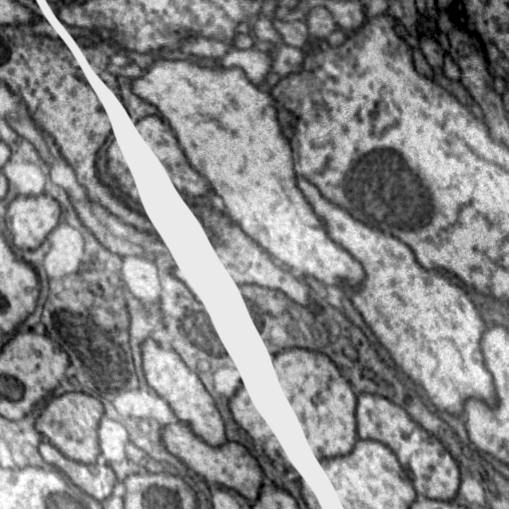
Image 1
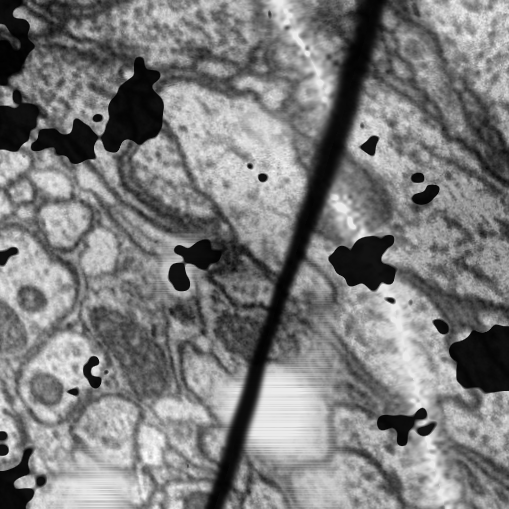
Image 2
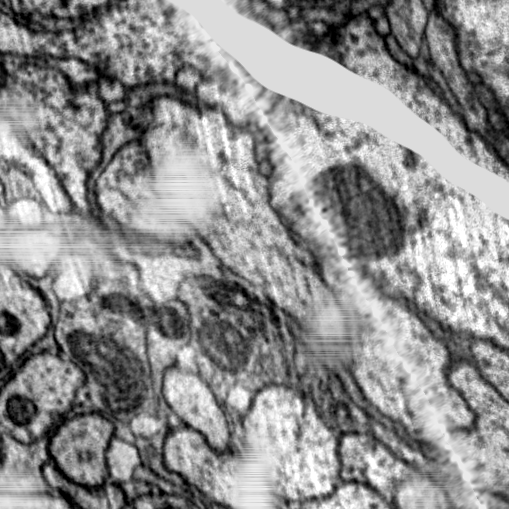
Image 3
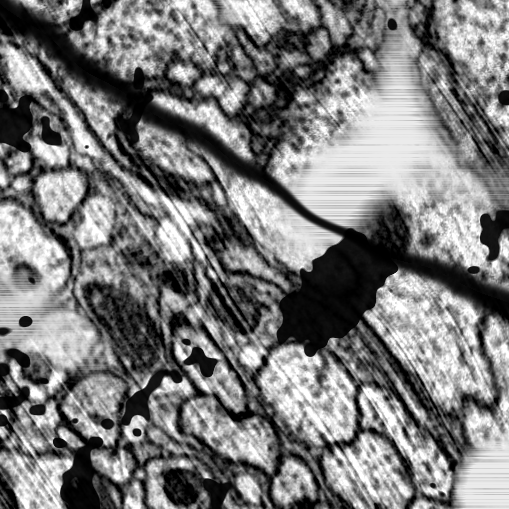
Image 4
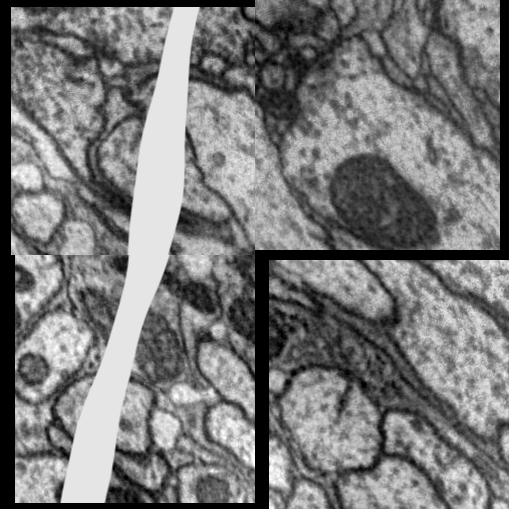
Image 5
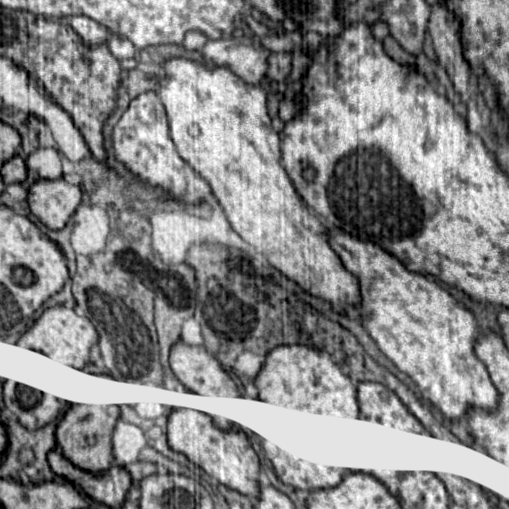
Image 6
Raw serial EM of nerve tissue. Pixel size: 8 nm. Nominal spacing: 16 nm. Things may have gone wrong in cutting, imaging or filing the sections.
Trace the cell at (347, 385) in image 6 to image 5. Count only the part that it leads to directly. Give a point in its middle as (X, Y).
(338, 428)

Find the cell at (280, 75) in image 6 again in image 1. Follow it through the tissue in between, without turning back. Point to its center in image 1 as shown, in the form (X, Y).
(288, 61)

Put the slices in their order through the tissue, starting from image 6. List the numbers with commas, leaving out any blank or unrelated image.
6, 3, 5, 4, 2, 1

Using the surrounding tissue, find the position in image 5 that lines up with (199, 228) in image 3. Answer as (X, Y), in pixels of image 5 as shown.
(237, 210)

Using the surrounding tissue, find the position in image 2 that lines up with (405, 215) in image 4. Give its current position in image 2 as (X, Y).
(386, 183)

